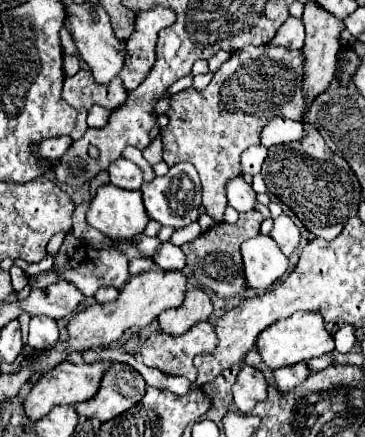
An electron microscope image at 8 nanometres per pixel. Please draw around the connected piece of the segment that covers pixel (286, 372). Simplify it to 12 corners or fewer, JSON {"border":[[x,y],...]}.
{"border":[[306,363],[274,371],[280,391],[290,391],[308,375]]}

